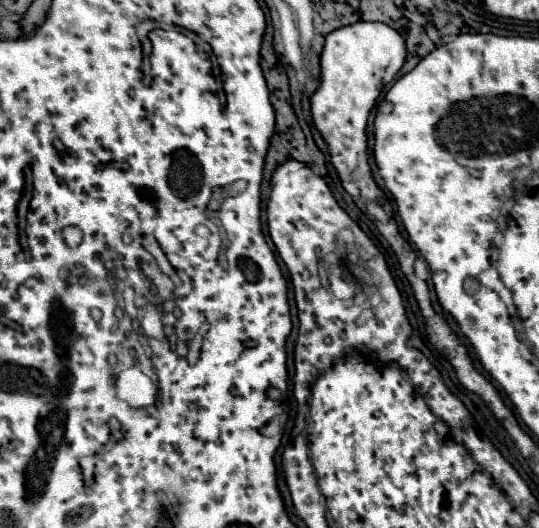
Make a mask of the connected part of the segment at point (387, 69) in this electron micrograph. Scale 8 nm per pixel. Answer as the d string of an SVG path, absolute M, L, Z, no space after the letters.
M356 22L330 32L320 54L320 86L310 96L312 122L328 144L332 166L336 168L344 190L360 206L368 200L378 204L386 200L368 166L366 118L382 88L394 80L404 60L406 44L402 42L402 36L382 22Z

